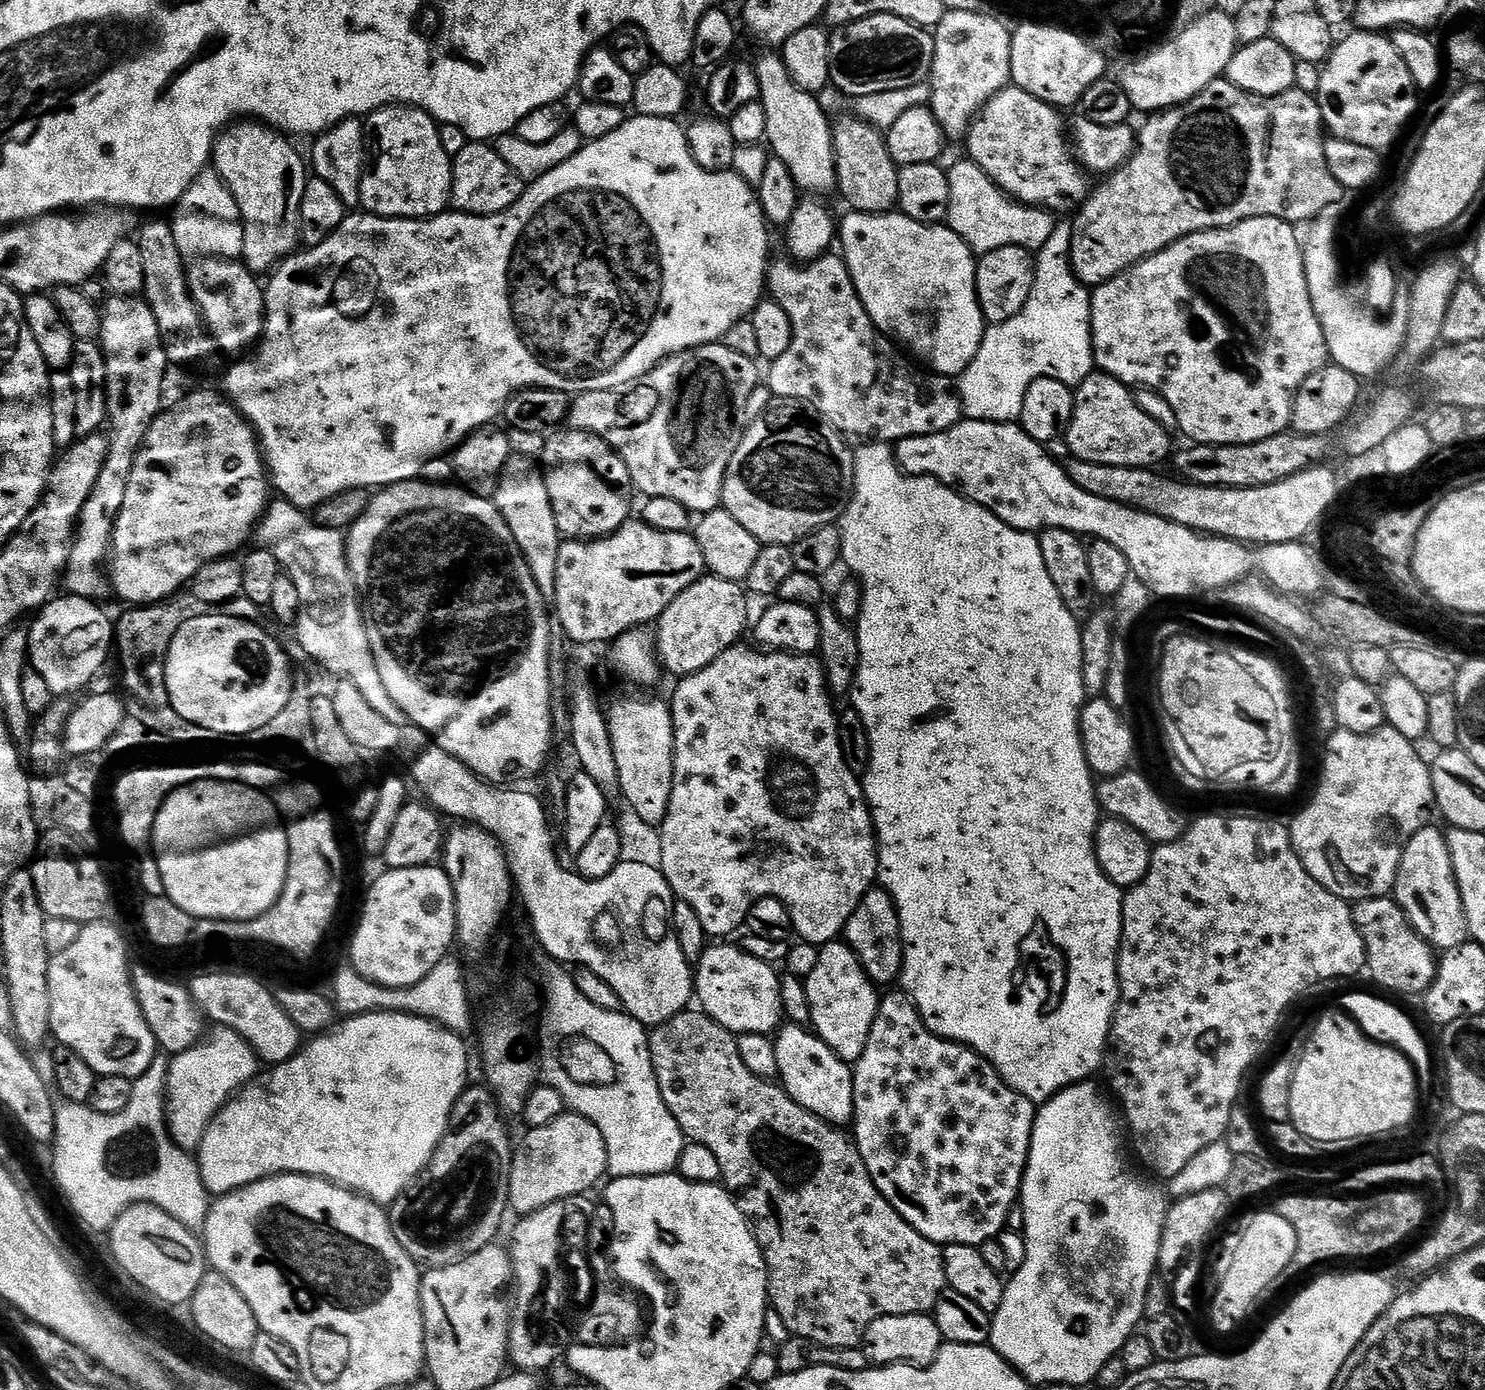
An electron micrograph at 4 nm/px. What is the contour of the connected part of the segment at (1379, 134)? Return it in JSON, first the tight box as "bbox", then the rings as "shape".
{"bbox":[1314,30,1418,150],"shape":[[[1372,30],[1357,31],[1357,36],[1348,36],[1335,45],[1334,51],[1323,65],[1320,76],[1320,89],[1314,95],[1320,103],[1325,129],[1335,139],[1345,140],[1358,146],[1385,150],[1404,132],[1404,127],[1416,112],[1418,89],[1410,74],[1410,66],[1402,62],[1402,54],[1393,46],[1387,35]]]}

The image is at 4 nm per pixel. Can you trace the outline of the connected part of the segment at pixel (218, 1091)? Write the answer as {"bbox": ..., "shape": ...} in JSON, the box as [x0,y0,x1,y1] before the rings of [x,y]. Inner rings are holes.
{"bbox":[166,1026,260,1142],"shape":[[[220,1026],[214,1031],[212,1039],[195,1043],[171,1057],[166,1076],[166,1119],[178,1142],[201,1138],[211,1119],[235,1092],[257,1077],[260,1060],[252,1045],[230,1028]]]}

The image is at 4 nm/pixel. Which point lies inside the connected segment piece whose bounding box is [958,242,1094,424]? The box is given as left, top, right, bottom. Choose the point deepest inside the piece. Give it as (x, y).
(1051, 337)

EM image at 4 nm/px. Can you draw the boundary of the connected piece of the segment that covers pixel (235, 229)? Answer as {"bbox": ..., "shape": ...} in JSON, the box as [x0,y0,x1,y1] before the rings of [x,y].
{"bbox":[170,170,244,260],"shape":[[[214,170],[200,173],[199,178],[184,193],[179,204],[175,205],[175,212],[176,217],[171,217],[170,220],[174,242],[185,257],[236,260],[243,253],[244,225],[236,199],[224,185],[224,179]]]}

